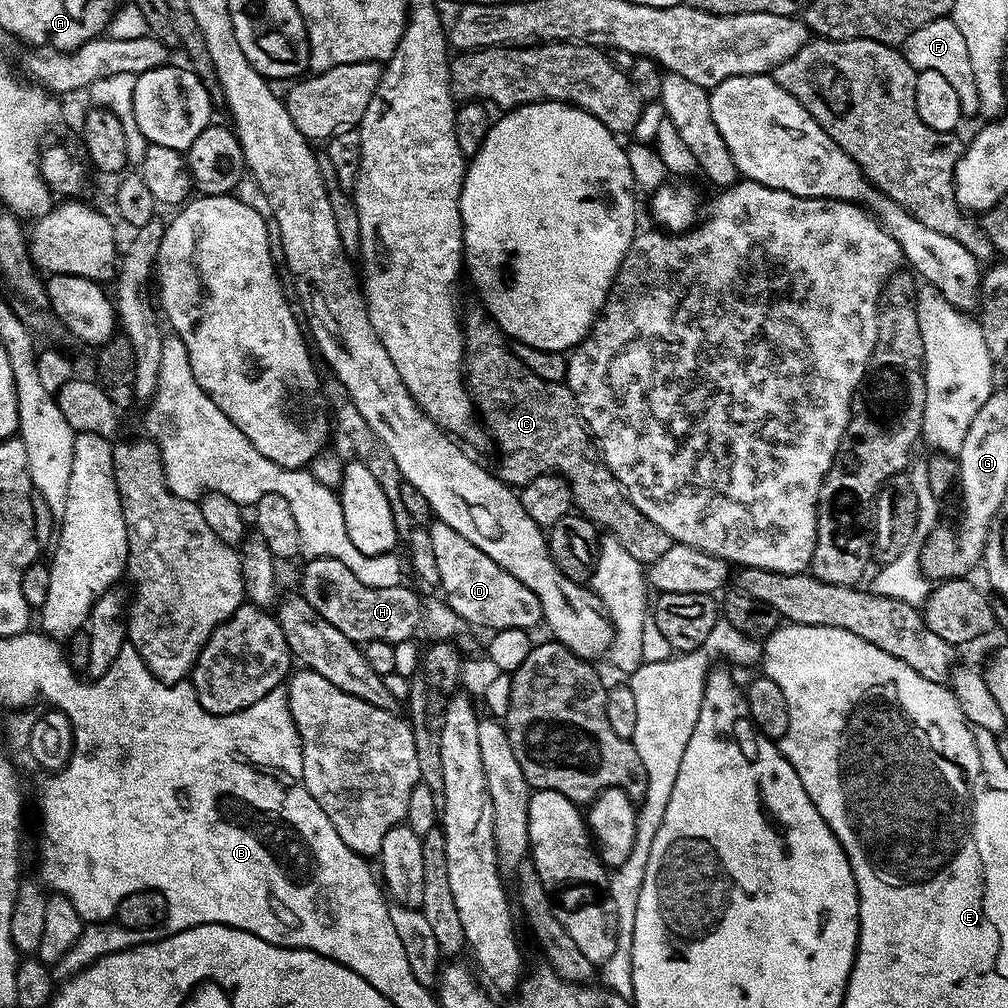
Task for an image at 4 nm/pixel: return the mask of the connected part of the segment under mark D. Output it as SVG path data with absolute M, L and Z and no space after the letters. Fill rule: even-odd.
M439 522L427 525L431 544L434 546L435 561L438 562L438 573L441 574L439 587L444 588L443 599L469 624L487 630L501 628L531 629L535 620L541 619L540 599L533 594L514 574L502 570L498 562L490 562L478 546L466 542L458 530Z

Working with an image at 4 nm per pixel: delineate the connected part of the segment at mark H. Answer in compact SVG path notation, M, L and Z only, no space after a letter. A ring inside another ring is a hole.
M313 557L300 578L300 594L342 634L359 644L388 641L391 644L413 639L420 628L420 596L407 585L368 587L337 559Z

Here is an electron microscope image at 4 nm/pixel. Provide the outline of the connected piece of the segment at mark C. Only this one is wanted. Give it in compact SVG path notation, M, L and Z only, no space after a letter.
M486 310L479 311L472 312L469 316L467 313L466 316L466 356L471 361L466 368L466 380L482 413L483 423L486 428L488 423L489 430L496 435L496 440L500 443L500 479L506 484L523 486L539 476L552 473L563 476L570 486L572 503L579 515L592 521L597 529L603 530L607 535L618 538L618 542L622 542L622 546L626 546L626 550L640 564L647 566L658 562L658 558L662 558L662 554L666 554L666 550L670 550L674 543L670 534L654 526L654 522L650 522L650 518L646 518L642 510L638 510L628 501L623 486L617 482L608 465L604 463L599 447L588 431L588 425L581 420L580 408L567 383L546 382L538 378L534 370L530 370L516 357L515 351L510 347L509 337L504 335L498 321Z

